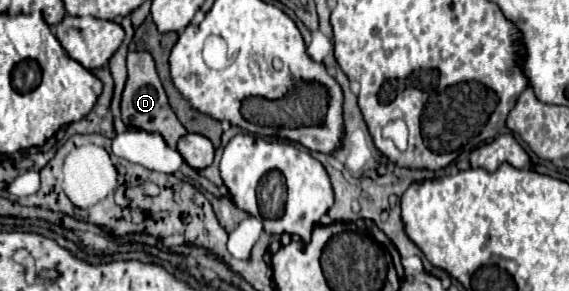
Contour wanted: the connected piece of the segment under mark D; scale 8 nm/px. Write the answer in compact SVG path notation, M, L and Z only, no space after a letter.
M130 52L128 54L128 80L126 88L122 92L122 120L130 128L142 128L148 132L158 132L162 138L176 148L176 142L186 134L186 128L180 124L180 120L174 116L164 86L158 78L154 58L150 52Z

